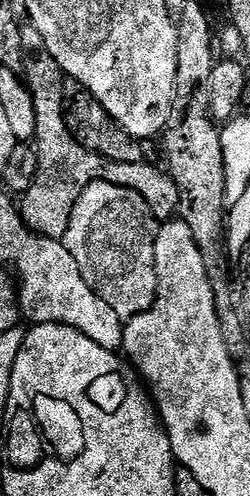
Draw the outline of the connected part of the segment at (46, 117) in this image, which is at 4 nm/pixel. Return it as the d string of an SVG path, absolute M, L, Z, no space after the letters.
M36 67L36 75L32 75L31 83L27 84L32 93L36 117L34 146L38 153L38 173L34 177L34 185L29 191L24 192L19 204L24 224L37 235L45 235L47 239L63 240L70 213L78 201L80 192L88 188L90 181L106 181L134 189L134 193L138 193L144 198L146 205L150 205L158 221L175 220L180 209L180 190L167 170L160 168L159 171L155 162L126 165L104 159L100 155L90 155L72 136L64 120L65 78L65 75L56 75L56 71L40 71L40 67Z

